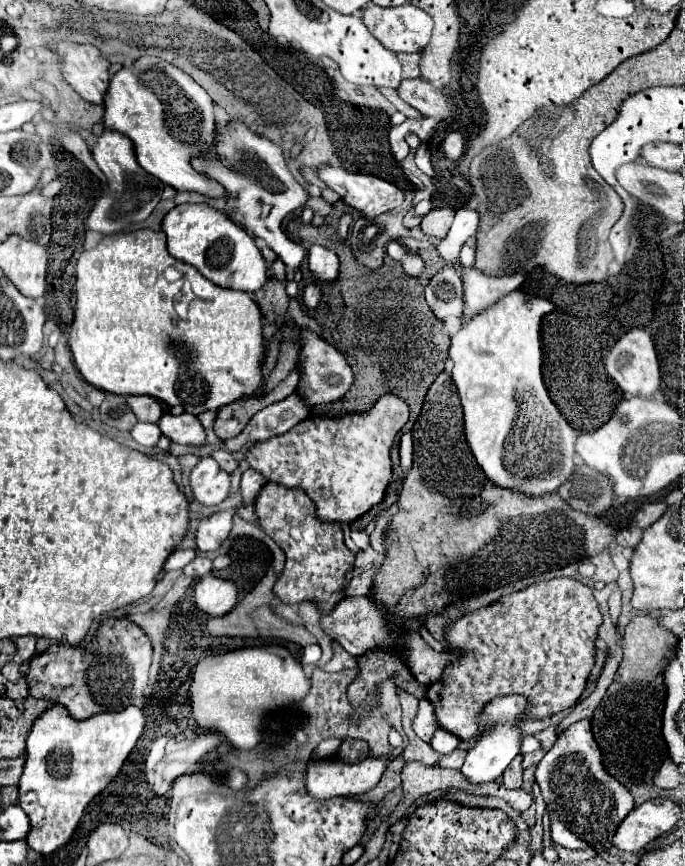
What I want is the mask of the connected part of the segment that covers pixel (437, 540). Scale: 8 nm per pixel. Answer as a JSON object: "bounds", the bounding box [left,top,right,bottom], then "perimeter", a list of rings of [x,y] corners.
{"bounds":[374,371,614,625],"perimeter":[[[442,371],[436,381],[432,383],[426,399],[424,399],[424,405],[422,405],[422,411],[418,415],[418,421],[414,423],[412,427],[412,437],[414,437],[414,465],[408,473],[408,477],[404,479],[402,483],[402,491],[400,491],[400,499],[398,499],[398,513],[392,517],[392,523],[388,529],[388,551],[386,551],[386,561],[380,569],[380,573],[374,577],[374,589],[376,589],[376,595],[374,599],[378,603],[382,603],[386,607],[386,611],[390,613],[390,619],[396,623],[402,623],[402,625],[414,625],[418,621],[422,621],[428,613],[434,613],[438,609],[444,609],[446,605],[450,605],[452,601],[456,599],[464,599],[464,597],[470,597],[474,593],[482,593],[484,589],[490,589],[490,587],[498,587],[498,585],[506,585],[508,581],[518,581],[522,577],[530,577],[530,575],[540,575],[540,573],[546,573],[546,571],[552,571],[552,569],[558,569],[558,567],[564,567],[564,565],[570,565],[570,563],[578,563],[586,557],[592,557],[592,555],[598,555],[602,553],[602,549],[606,549],[612,539],[614,539],[614,529],[608,527],[606,523],[602,523],[598,517],[594,515],[586,515],[582,511],[576,511],[572,509],[556,491],[554,493],[544,493],[542,497],[530,497],[526,493],[518,493],[514,489],[502,489],[498,485],[494,485],[488,477],[484,477],[484,473],[480,469],[476,469],[476,459],[472,455],[472,451],[468,449],[468,443],[466,443],[466,437],[462,435],[464,429],[462,429],[462,405],[458,401],[458,391],[454,389],[454,381],[450,377],[448,371]]]}

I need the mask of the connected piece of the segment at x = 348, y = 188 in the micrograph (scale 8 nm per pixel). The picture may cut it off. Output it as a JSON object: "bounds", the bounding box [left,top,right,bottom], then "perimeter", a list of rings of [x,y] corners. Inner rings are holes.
{"bounds":[316,165,404,219],"perimeter":[[[320,165],[316,175],[336,191],[346,205],[358,209],[368,219],[392,211],[404,201],[404,193],[396,185],[374,175],[348,173],[346,169],[332,165]]]}

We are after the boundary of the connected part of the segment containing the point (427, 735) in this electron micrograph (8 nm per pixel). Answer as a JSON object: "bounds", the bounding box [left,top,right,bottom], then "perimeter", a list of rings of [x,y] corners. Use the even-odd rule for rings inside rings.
{"bounds":[412,699,438,743],"perimeter":[[[420,699],[418,715],[416,715],[412,727],[414,727],[414,733],[416,733],[422,741],[426,741],[426,743],[430,743],[434,731],[438,729],[438,723],[436,723],[434,713],[432,713],[432,705],[430,705],[426,699]]]}

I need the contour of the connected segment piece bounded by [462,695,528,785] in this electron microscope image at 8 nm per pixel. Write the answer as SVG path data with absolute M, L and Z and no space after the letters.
M510 695L510 697L496 697L494 701L490 701L482 713L482 721L488 723L488 727L480 733L478 743L466 753L466 761L462 767L464 777L474 783L488 783L488 781L496 781L498 777L502 777L502 773L506 771L506 767L510 765L510 761L520 753L520 741L522 735L516 729L516 723L520 721L520 713L526 709L528 699L522 695Z

